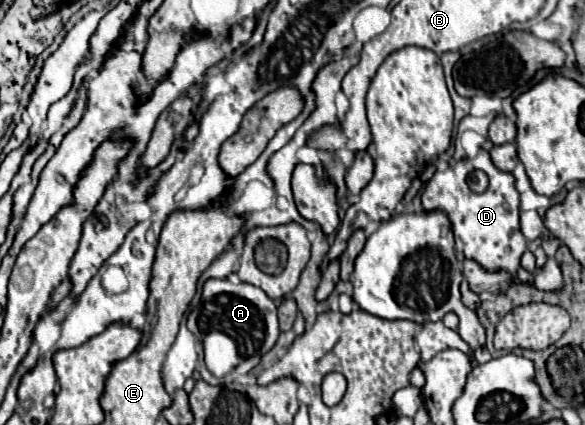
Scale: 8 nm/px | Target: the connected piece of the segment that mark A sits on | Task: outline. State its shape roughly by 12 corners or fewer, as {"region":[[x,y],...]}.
{"region":[[209,279],[187,327],[229,335],[241,363],[211,385],[253,371],[279,339],[277,307],[263,289]]}

